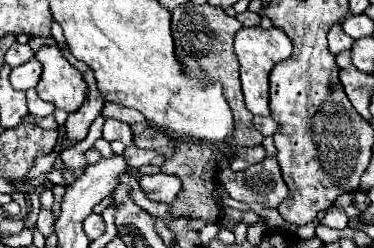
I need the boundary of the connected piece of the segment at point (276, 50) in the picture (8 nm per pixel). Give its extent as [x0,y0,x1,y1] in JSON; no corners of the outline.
[234,27,292,115]

